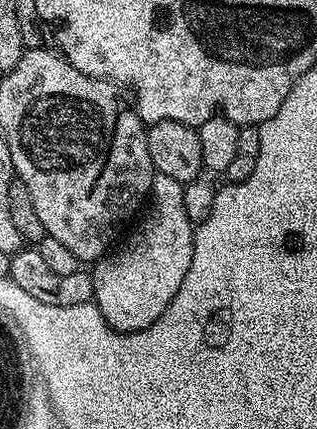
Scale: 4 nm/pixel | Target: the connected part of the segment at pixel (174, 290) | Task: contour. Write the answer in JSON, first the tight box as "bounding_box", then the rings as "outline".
{"bounding_box":[92,175,195,332],"outline":[[[154,175],[147,197],[149,217],[130,234],[121,249],[110,251],[92,265],[92,303],[110,326],[127,326],[131,332],[143,330],[155,323],[167,310],[171,298],[179,294],[179,286],[183,286],[183,278],[191,270],[195,231],[195,220],[189,217],[185,205],[185,191],[186,185],[175,178]]]}

